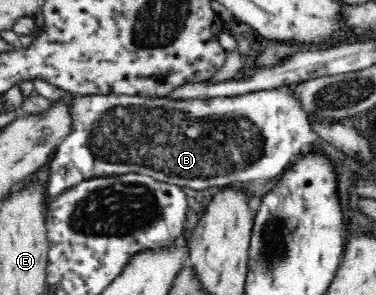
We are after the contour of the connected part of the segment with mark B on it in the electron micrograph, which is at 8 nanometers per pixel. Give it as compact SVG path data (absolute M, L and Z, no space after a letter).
M301 82L297 84L284 84L284 86L280 85L278 88L270 88L270 90L256 90L256 92L248 92L246 94L236 94L236 96L212 96L212 98L192 98L192 100L178 100L177 98L168 97L150 97L144 98L138 95L134 95L133 97L128 96L118 96L118 95L86 95L86 96L76 96L71 100L71 115L73 116L73 124L74 130L71 131L70 136L66 136L62 142L60 142L60 146L55 150L54 157L52 158L52 162L50 162L50 174L49 180L45 184L46 188L46 204L47 206L52 203L52 200L59 196L63 191L69 190L71 186L76 186L78 182L82 182L82 180L86 180L88 178L98 178L102 176L114 176L118 174L128 174L128 173L138 173L143 174L149 177L152 177L160 182L167 182L179 187L187 186L190 189L194 189L196 191L205 190L210 188L211 186L217 187L226 187L230 185L232 182L248 182L250 180L260 180L260 178L275 178L280 173L284 172L284 170L290 166L290 162L294 160L294 158L298 158L302 151L307 149L308 146L312 146L313 142L317 140L318 137L314 131L312 131L310 120L306 118L304 107L302 106L301 100L295 94L295 90L297 86Z

